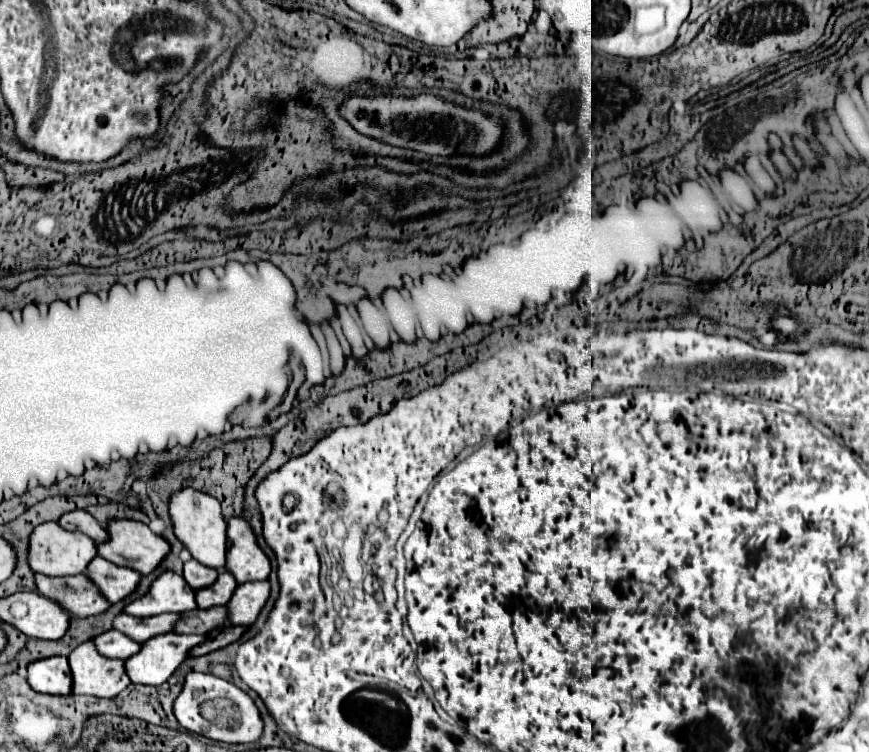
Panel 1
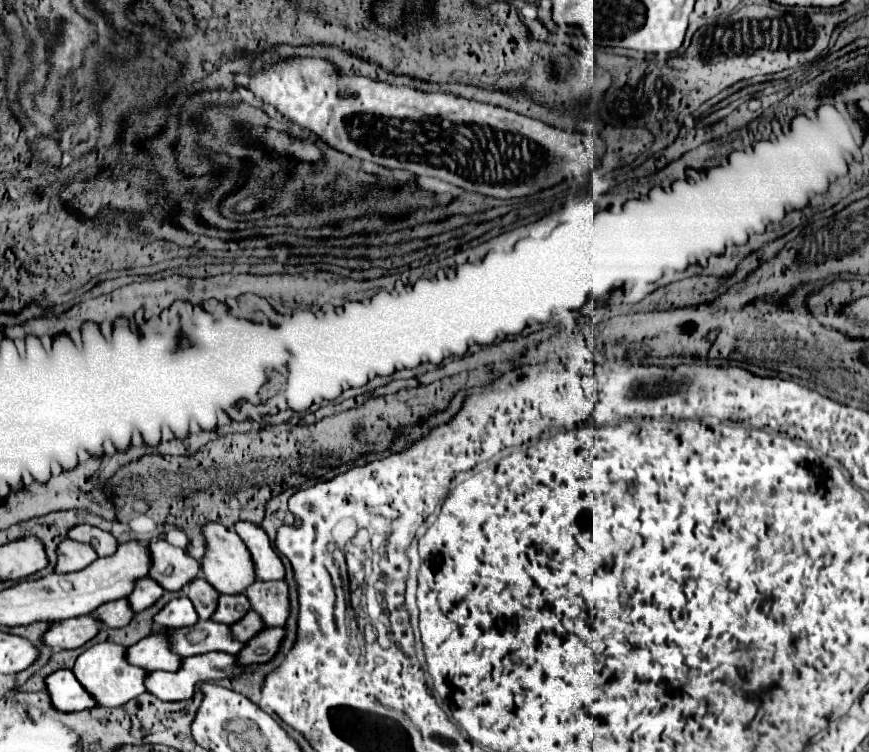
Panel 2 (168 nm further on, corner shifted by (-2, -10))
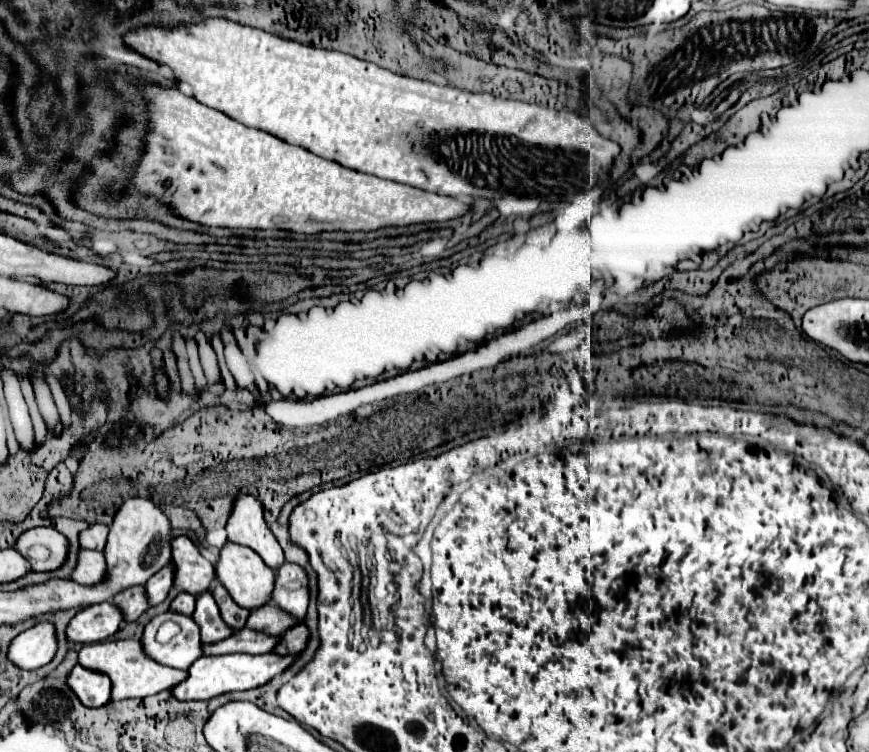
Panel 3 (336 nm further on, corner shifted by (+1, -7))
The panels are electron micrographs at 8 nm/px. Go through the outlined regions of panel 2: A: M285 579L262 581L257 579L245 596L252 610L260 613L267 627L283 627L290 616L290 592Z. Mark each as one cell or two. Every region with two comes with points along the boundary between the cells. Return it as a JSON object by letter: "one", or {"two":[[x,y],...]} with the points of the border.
{"A":"one"}

